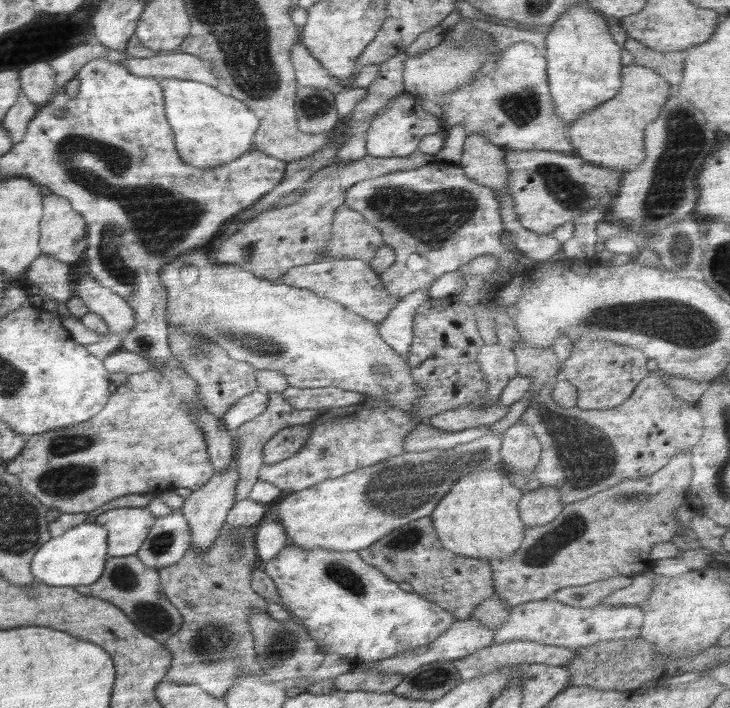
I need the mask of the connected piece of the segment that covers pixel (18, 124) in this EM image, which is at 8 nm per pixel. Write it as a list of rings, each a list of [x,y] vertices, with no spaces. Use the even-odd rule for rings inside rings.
[[[21,91],[18,92],[16,103],[8,109],[4,120],[1,122],[4,129],[8,129],[10,137],[12,137],[12,146],[22,140],[24,133],[26,133],[26,127],[28,127],[28,121],[34,117],[37,113],[37,106],[30,101],[28,96]]]

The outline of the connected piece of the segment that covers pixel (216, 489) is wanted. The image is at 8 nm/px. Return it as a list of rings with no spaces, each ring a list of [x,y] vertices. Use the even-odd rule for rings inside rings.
[[[234,460],[224,473],[214,473],[204,486],[193,491],[191,496],[185,499],[180,512],[187,518],[191,528],[192,550],[196,554],[206,554],[212,548],[214,540],[220,536],[220,530],[222,530],[222,526],[226,525],[228,513],[231,512],[232,506],[235,504],[236,481],[238,481],[237,461]]]

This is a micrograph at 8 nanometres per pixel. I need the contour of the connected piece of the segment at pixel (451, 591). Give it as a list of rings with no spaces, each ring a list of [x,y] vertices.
[[[430,517],[396,528],[358,553],[364,556],[366,564],[374,566],[388,580],[408,582],[414,593],[439,604],[456,621],[466,619],[480,602],[495,594],[495,582],[489,561],[486,558],[466,558],[444,548]]]

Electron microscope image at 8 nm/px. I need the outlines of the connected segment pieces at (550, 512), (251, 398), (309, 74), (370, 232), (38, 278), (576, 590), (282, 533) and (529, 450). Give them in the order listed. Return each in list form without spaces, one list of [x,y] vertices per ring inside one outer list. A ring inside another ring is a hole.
[[[541,486],[523,494],[518,504],[522,522],[530,528],[552,522],[563,510],[558,490]]]
[[[256,390],[238,400],[234,406],[230,406],[228,412],[221,417],[221,422],[228,431],[233,432],[236,427],[262,414],[266,406],[268,406],[268,393]]]
[[[301,42],[296,43],[290,51],[290,60],[295,70],[295,77],[300,86],[312,86],[313,88],[327,88],[330,85],[342,86],[348,89],[351,83],[346,80],[338,80],[330,75],[328,70],[310,54],[310,50]]]
[[[344,203],[336,208],[329,240],[326,256],[336,259],[358,258],[370,262],[382,246],[382,234],[360,212]],[[354,244],[358,244],[358,256],[348,256],[346,250],[354,248]]]
[[[38,256],[26,270],[26,277],[56,301],[67,301],[74,297],[70,265],[52,256]]]
[[[616,576],[582,586],[567,586],[550,594],[547,599],[562,602],[574,608],[588,608],[600,604],[600,601],[610,593],[626,588],[632,583],[633,577]]]
[[[266,517],[256,527],[255,550],[262,564],[280,553],[288,543],[288,535],[282,521],[276,517]]]
[[[516,421],[503,435],[500,457],[503,468],[514,468],[523,478],[532,477],[539,464],[542,446],[528,423]]]

